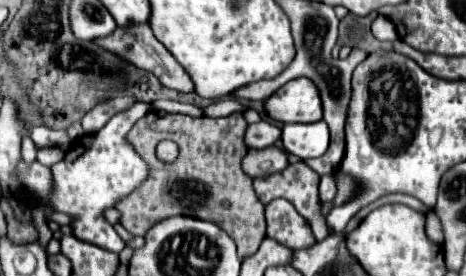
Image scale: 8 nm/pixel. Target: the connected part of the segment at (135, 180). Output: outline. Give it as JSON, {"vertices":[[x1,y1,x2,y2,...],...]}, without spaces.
{"vertices":[[138,102,130,110,116,114,96,134,88,134,76,140,72,148,66,152,66,156,58,164,50,166,52,192,48,194,48,206,54,208,56,212,72,216,70,228,76,238,106,248,110,252,122,252,124,240,116,234,112,224,106,222,102,210,112,208,116,200,124,198,124,194,130,194,148,174,146,162,142,162,136,150,126,142,128,130,134,126,134,122,146,116,148,110,152,110,150,104]]}

